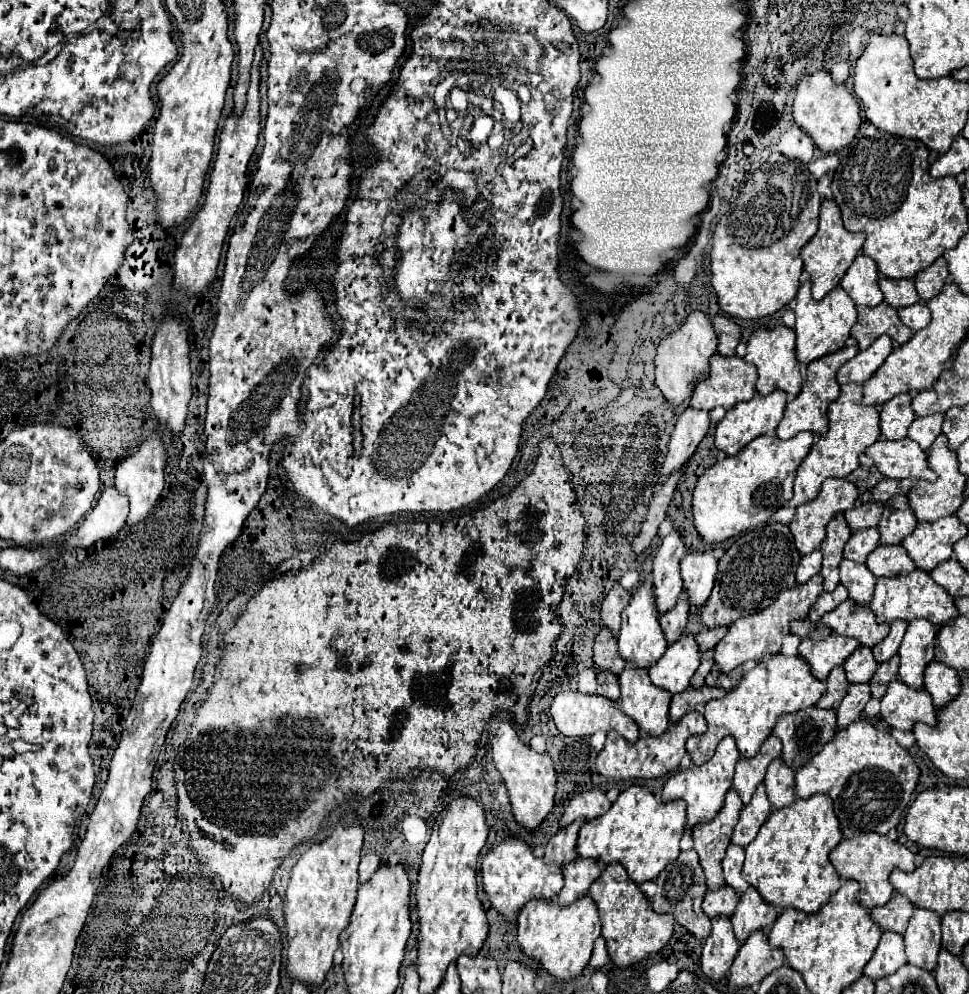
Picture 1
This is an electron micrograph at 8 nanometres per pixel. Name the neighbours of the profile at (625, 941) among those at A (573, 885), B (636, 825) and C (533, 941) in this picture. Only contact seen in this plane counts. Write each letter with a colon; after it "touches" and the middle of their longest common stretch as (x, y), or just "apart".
A: touches (595, 880)
B: touches (623, 869)
C: touches (598, 912)

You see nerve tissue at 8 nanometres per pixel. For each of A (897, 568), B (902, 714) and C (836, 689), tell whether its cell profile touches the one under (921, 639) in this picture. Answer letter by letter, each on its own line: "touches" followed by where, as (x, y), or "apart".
A: apart
B: touches (909, 685)
C: apart

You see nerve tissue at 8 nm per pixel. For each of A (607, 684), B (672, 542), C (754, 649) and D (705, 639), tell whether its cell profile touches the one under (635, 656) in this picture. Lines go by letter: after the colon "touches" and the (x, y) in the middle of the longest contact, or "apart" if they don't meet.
A: apart
B: touches (654, 595)
C: apart
D: apart

